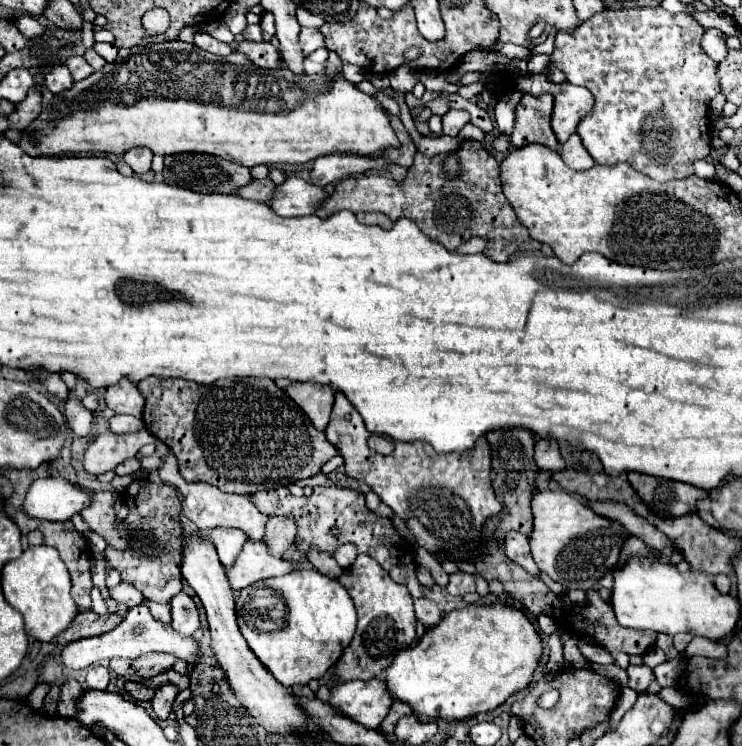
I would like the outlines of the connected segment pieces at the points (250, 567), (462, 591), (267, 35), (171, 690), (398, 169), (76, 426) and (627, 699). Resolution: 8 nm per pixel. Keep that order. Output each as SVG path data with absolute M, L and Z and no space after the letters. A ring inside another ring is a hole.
M247 540L239 558L235 560L235 566L227 572L227 576L229 576L233 590L243 590L259 580L289 574L297 566L299 564L295 560L285 560L285 558L273 556L267 550L267 546L263 546L263 542Z
M459 572L459 574L453 574L449 584L447 584L447 592L453 594L453 596L465 596L465 594L473 594L475 592L475 580L471 574L465 574L465 572Z
M263 12L261 30L263 30L263 40L265 42L269 42L275 36L275 22L273 22L273 14L271 12Z
M163 684L163 686L155 688L155 694L153 694L153 698L149 700L149 704L151 704L153 712L155 712L161 720L167 720L177 692L179 692L179 690L177 690L173 684Z
M327 154L315 160L311 170L311 182L317 186L329 186L331 182L343 180L351 174L361 174L367 170L389 170L393 180L403 182L407 176L407 168L389 162L383 156L363 156L363 154Z
M71 392L69 398L65 400L65 418L77 436L89 434L89 428L93 422L93 412L81 404L81 398L77 398L75 392Z
M631 690L631 692L621 692L621 696L619 696L619 700L617 700L617 704L615 704L613 712L611 712L611 728L623 718L625 712L629 712L629 710L635 706L637 696L639 696L639 694L637 694L635 690Z

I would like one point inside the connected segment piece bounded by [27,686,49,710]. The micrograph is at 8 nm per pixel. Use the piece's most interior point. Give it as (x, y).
(36, 697)

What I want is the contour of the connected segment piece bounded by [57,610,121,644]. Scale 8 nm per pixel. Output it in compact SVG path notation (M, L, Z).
M93 610L79 612L77 618L71 622L71 626L57 636L59 644L67 644L79 638L89 638L89 636L99 636L109 630L113 630L121 618L117 614L107 614L107 616L97 616Z

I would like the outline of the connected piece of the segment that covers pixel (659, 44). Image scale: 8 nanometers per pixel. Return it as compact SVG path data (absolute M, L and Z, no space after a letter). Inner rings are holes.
M619 8L595 14L571 34L555 36L555 50L551 62L573 84L583 84L595 96L593 110L579 122L577 134L583 146L593 156L595 164L615 166L629 164L637 172L653 180L667 182L671 178L685 178L693 174L693 160L705 158L711 152L709 140L709 100L719 92L717 62L701 50L701 36L705 28L685 12L663 12L657 8Z

